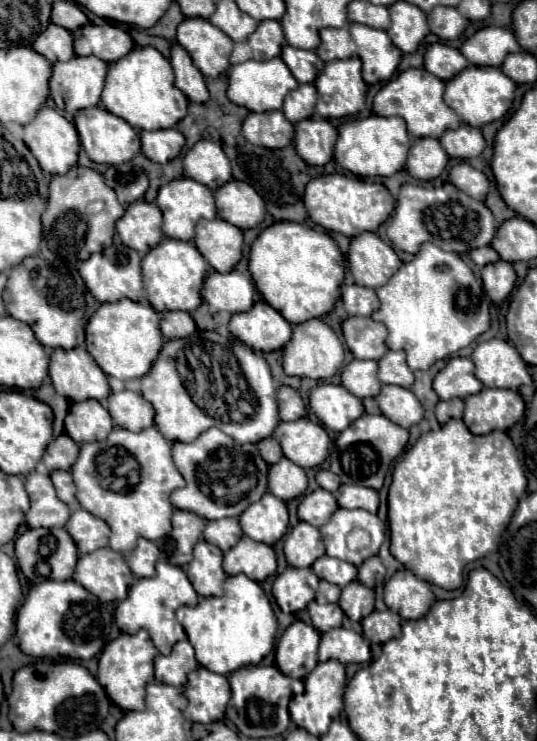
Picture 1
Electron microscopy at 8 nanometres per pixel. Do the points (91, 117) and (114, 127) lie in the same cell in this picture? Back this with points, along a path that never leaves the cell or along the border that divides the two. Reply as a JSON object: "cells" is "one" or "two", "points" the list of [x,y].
{"cells":"one","points":[[104,117]]}

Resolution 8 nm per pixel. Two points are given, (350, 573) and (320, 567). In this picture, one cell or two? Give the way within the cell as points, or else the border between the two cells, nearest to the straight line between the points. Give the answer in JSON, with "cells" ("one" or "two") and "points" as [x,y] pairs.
{"cells":"one","points":[[347,576]]}

